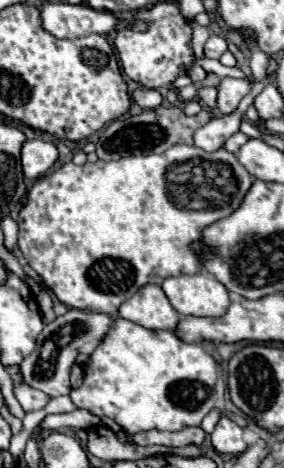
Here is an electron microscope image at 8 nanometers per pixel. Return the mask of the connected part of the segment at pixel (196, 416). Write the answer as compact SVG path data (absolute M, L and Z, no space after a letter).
M118 318L110 334L92 352L90 362L84 366L84 382L80 388L70 392L72 402L78 408L90 410L96 416L114 418L126 432L136 434L142 430L182 430L186 426L200 426L202 418L214 408L216 398L216 372L214 358L194 342L180 340L170 330L148 330L130 320Z

